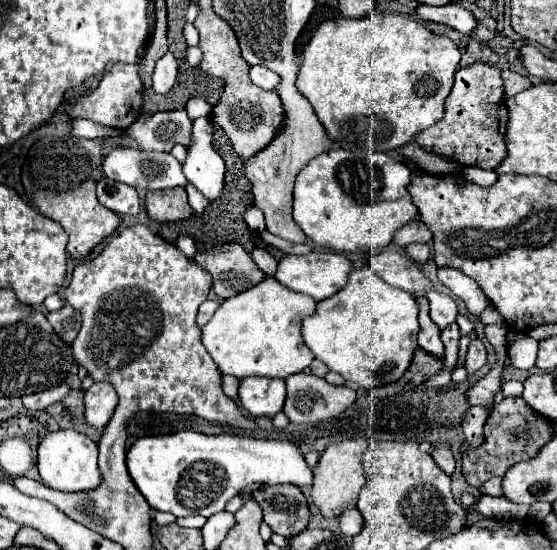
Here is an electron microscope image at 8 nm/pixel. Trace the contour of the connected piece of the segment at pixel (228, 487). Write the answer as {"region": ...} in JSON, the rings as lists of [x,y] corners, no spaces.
{"region":[[[178,431],[160,437],[140,437],[130,447],[126,463],[132,481],[148,505],[156,511],[168,511],[174,517],[210,517],[222,511],[230,497],[256,483],[290,483],[298,487],[312,485],[312,469],[306,465],[298,447],[290,441]]]}

